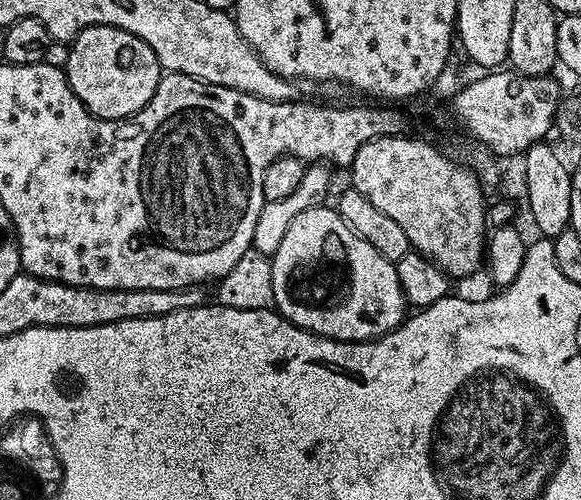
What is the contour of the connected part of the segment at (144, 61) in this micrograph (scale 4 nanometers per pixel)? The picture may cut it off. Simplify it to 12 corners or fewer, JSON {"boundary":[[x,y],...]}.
{"boundary":[[91,26],[68,83],[98,118],[128,118],[162,67],[138,36]]}

